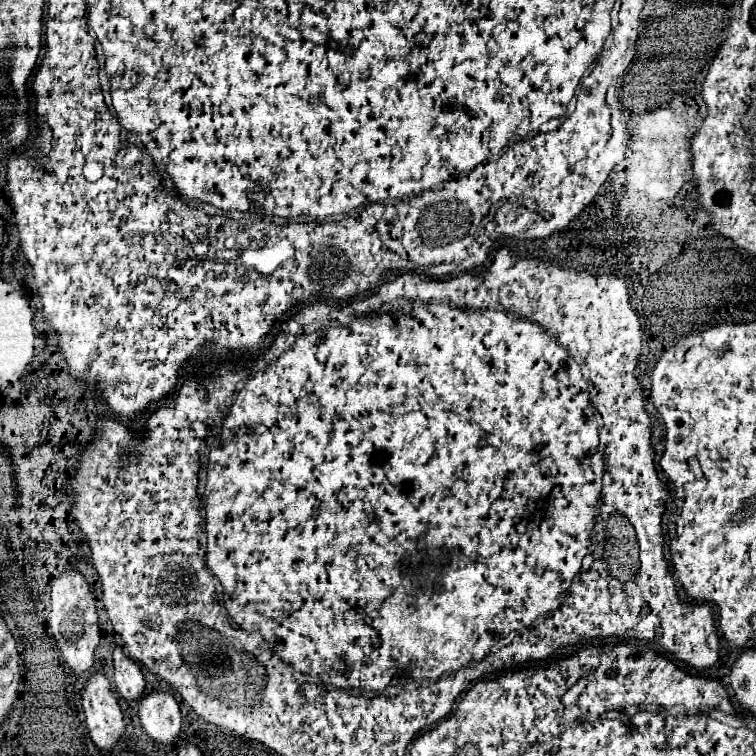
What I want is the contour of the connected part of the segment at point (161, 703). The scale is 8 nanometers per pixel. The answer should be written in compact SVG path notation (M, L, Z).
M152 691L140 699L140 723L144 731L160 743L172 743L180 735L182 713L168 691Z

